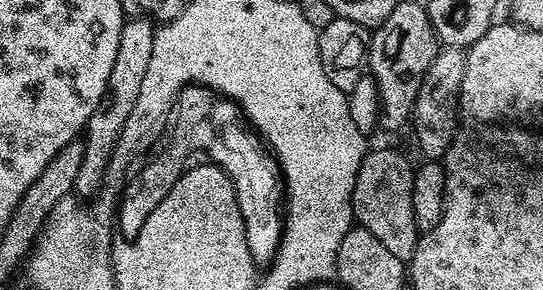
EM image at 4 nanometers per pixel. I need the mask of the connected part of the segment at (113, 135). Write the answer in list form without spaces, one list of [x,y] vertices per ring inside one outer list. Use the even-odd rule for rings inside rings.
[[[130,18],[122,25],[120,47],[116,49],[116,62],[112,65],[112,75],[108,77],[104,98],[100,98],[100,106],[96,106],[96,110],[92,110],[92,118],[88,118],[86,123],[84,162],[80,166],[80,174],[76,174],[75,193],[90,192],[89,194],[94,194],[102,187],[102,178],[106,174],[106,167],[110,164],[115,146],[122,139],[122,131],[128,122],[128,114],[132,114],[132,106],[136,106],[140,85],[144,74],[148,71],[155,31],[155,21],[150,18]]]

